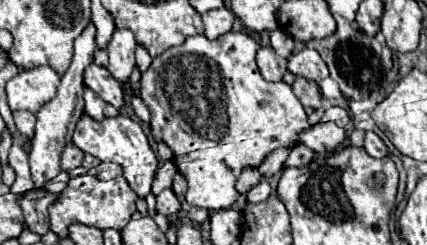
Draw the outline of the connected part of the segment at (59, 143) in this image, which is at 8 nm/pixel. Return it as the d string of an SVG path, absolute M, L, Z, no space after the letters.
M88 25L82 35L76 39L74 43L74 57L72 63L68 67L68 71L62 75L58 93L52 101L48 101L38 113L38 123L36 123L36 133L34 133L34 143L32 143L32 151L30 151L30 173L32 173L32 181L34 181L34 189L44 187L48 181L52 181L62 169L60 169L60 151L64 149L66 143L70 143L72 139L72 131L78 123L78 119L82 117L82 91L84 91L84 81L82 81L82 73L84 69L92 63L94 57L94 49L96 49L96 41L94 41L94 27Z

